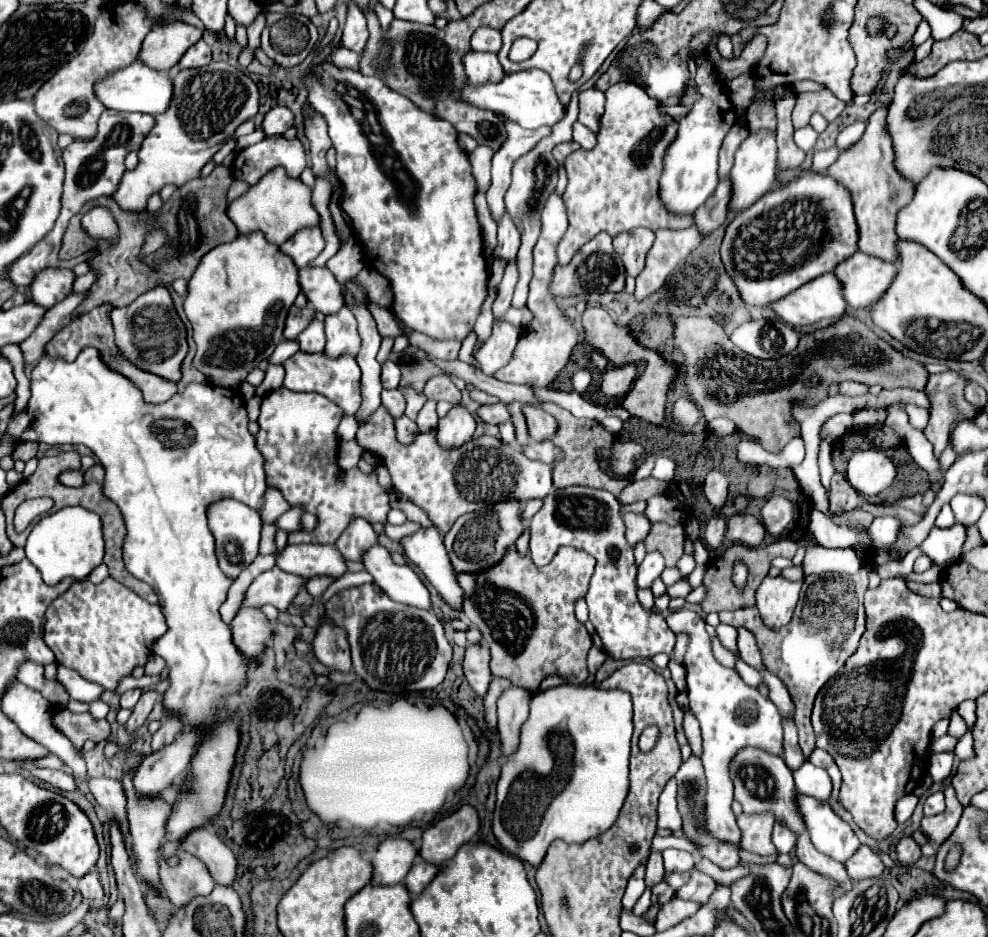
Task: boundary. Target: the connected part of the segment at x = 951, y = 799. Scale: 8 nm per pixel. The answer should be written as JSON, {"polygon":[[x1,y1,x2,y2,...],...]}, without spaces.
{"polygon":[[952,785,944,790,946,801,946,812,932,816,932,818,922,818,922,830,928,834,930,840,936,844,942,844,952,830,956,828,960,816,962,816,962,804,958,801,956,792]]}

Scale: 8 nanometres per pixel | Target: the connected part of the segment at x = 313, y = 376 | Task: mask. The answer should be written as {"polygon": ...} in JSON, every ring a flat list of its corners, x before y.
{"polygon":[[296,352,284,362,286,378,282,382,284,388,296,390,296,392,318,392,336,402,344,414,356,414,362,402,360,394,361,370,356,364,356,358,352,356,340,356,340,358,328,358,324,352,316,354,304,354]]}

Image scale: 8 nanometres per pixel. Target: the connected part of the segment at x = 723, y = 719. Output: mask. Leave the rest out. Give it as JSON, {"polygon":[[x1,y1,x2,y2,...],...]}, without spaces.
{"polygon":[[682,608,682,610,670,612,666,622,674,634,688,636,688,650,684,654,682,664,688,674,688,700,690,700,688,710,700,722,702,740,704,740,702,762,704,762,706,780,708,780,704,826,708,834,712,834,714,838,738,844,740,830,736,824,736,816,730,808,734,800,734,786,728,774,728,766,732,758,736,756,736,752,740,752,744,746,762,748,762,750,768,750,770,754,782,756,784,752,782,718,776,706,770,702,770,698,762,696,756,688,744,684,744,680,738,676,734,668,724,668,716,662,710,648,710,636,704,630,706,622,696,612]]}

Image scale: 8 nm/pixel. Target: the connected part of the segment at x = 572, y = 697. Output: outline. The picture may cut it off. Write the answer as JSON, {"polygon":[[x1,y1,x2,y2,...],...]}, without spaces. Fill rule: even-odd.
{"polygon":[[556,686,556,688,548,688,540,694,534,694,530,700,530,716,522,726,522,734,520,734,520,746,518,750,506,758,504,766,502,766,502,774,498,780,498,800,496,800,496,810,494,810,494,820,492,820,492,832,496,836,496,840,500,842,502,848,506,848,512,856,520,858,522,862,530,862,534,868,540,866,548,846,554,840,564,840,564,842,586,842,590,838,600,836,602,832,606,832,618,818,620,808,624,804,624,798,628,796,628,758,630,758,630,738,632,738,632,700,624,690,602,690,602,688,594,688,594,686]]}

